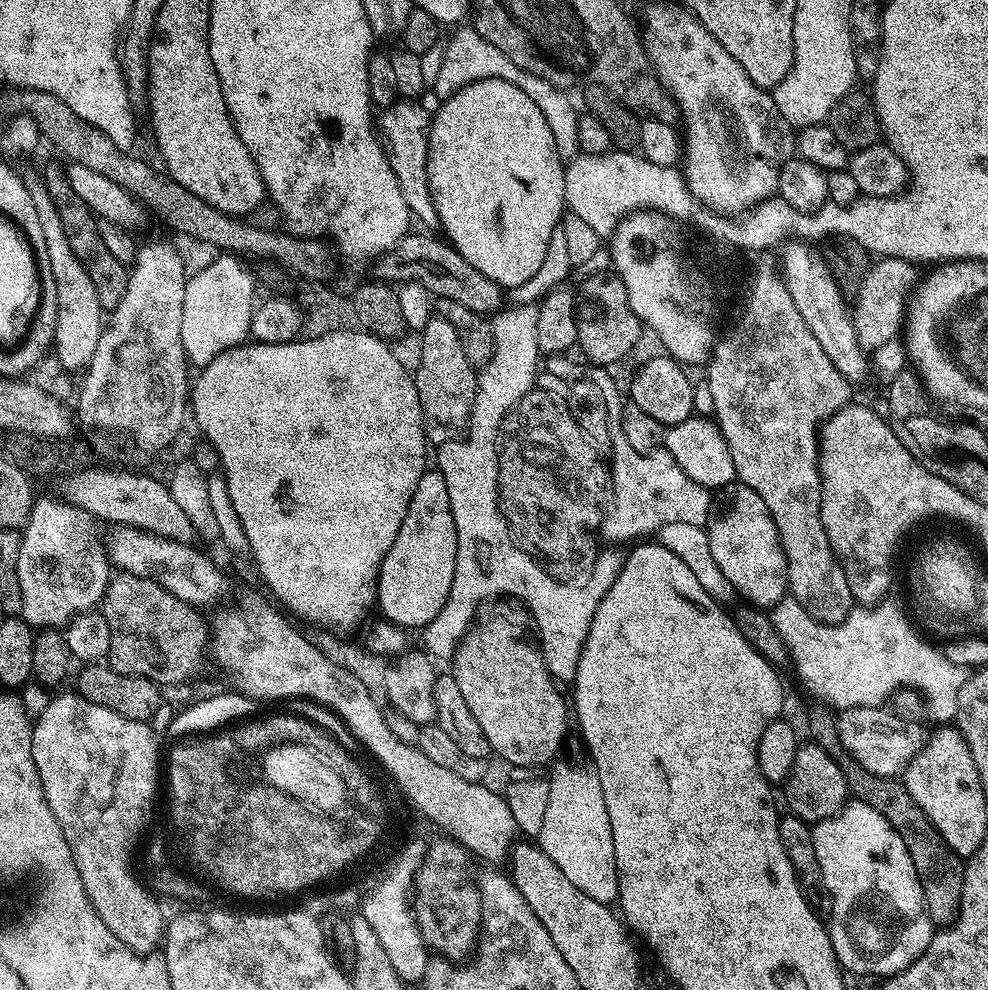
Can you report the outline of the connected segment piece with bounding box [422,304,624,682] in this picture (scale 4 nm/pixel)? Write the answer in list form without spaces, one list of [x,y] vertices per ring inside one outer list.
[[[516,304],[511,306],[512,308],[502,310],[496,315],[491,317],[492,329],[494,330],[494,354],[490,358],[490,362],[482,369],[479,369],[478,376],[484,380],[484,384],[477,382],[477,392],[480,394],[480,400],[474,398],[472,404],[472,414],[468,420],[467,429],[464,432],[462,438],[457,440],[448,441],[445,444],[439,445],[434,452],[434,460],[436,456],[435,467],[442,474],[442,478],[446,478],[446,490],[450,493],[450,510],[454,514],[454,530],[458,530],[458,554],[456,555],[456,565],[454,566],[454,582],[450,582],[450,598],[446,598],[446,606],[442,606],[442,614],[438,614],[438,618],[434,618],[434,622],[430,622],[422,629],[422,636],[424,636],[424,648],[423,651],[427,653],[433,661],[444,662],[451,661],[452,657],[456,655],[456,648],[460,645],[460,641],[464,639],[465,634],[468,633],[468,629],[472,627],[472,621],[475,620],[477,612],[480,611],[480,605],[489,603],[497,598],[511,598],[513,601],[519,602],[526,609],[531,623],[540,631],[540,640],[538,639],[538,647],[541,652],[544,653],[544,661],[548,667],[548,671],[552,673],[556,680],[566,680],[569,682],[575,681],[578,674],[578,662],[582,658],[582,650],[584,649],[584,643],[586,638],[590,634],[590,622],[594,622],[594,614],[598,610],[598,606],[602,602],[602,598],[606,594],[606,590],[610,590],[610,586],[614,586],[614,578],[618,578],[618,574],[622,570],[624,565],[624,556],[621,553],[616,553],[616,550],[600,550],[597,551],[596,561],[592,564],[592,571],[587,578],[581,579],[579,582],[565,582],[556,579],[556,577],[550,575],[547,570],[534,560],[530,554],[526,554],[519,548],[515,540],[512,538],[512,531],[508,528],[506,518],[500,513],[500,487],[498,486],[498,458],[500,453],[498,452],[492,456],[492,436],[495,436],[497,440],[502,436],[502,425],[504,423],[505,416],[515,408],[516,403],[525,396],[526,388],[532,391],[532,387],[528,384],[528,380],[536,383],[536,377],[538,373],[538,366],[536,363],[542,360],[542,353],[538,346],[538,307],[536,304]]]

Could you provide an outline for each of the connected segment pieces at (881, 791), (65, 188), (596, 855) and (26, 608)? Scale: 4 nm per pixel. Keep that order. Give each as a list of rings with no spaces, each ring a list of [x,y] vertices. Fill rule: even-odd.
[[[828,706],[818,707],[820,708],[812,708],[808,712],[808,732],[812,735],[809,736],[811,743],[822,746],[822,750],[826,750],[826,754],[830,754],[834,762],[840,764],[848,783],[848,791],[852,796],[874,806],[874,810],[878,810],[878,814],[882,814],[882,818],[886,818],[886,822],[894,826],[894,830],[910,850],[910,858],[914,862],[914,870],[922,886],[928,917],[936,926],[951,924],[956,918],[962,898],[965,861],[956,856],[954,850],[950,850],[950,846],[946,846],[942,834],[938,834],[938,830],[932,825],[922,806],[918,806],[918,802],[910,798],[910,790],[906,790],[903,782],[896,778],[870,774],[870,770],[866,770],[849,752],[844,751],[840,741],[840,731],[836,725],[837,713]]]
[[[56,164],[46,165],[42,183],[50,194],[50,202],[54,202],[54,210],[58,218],[62,220],[62,230],[66,234],[66,242],[70,250],[74,250],[74,258],[82,262],[86,274],[90,274],[90,282],[94,282],[94,291],[98,293],[100,307],[105,310],[116,308],[126,294],[129,265],[118,262],[118,258],[114,258],[114,254],[106,250],[106,242],[102,242],[102,234],[98,234],[97,217],[93,216],[86,202],[82,202],[82,198],[74,194],[63,167],[59,168]]]
[[[560,758],[551,765],[552,773],[546,776],[549,784],[549,802],[543,815],[541,832],[538,837],[540,849],[545,852],[566,874],[573,886],[578,886],[582,894],[594,898],[594,902],[611,905],[620,895],[620,875],[614,858],[614,834],[610,830],[610,814],[606,814],[606,798],[602,798],[602,782],[598,782],[596,769],[587,763],[575,764],[572,760]]]
[[[44,496],[35,501],[32,506],[32,513],[27,524],[22,529],[20,537],[20,549],[18,550],[18,583],[22,585],[22,618],[33,630],[60,630],[67,626],[76,616],[83,615],[84,612],[93,611],[103,601],[104,592],[108,588],[108,581],[114,575],[113,565],[110,563],[110,556],[104,553],[104,544],[100,541],[99,523],[94,522],[94,518],[86,510],[82,510],[75,503],[67,504],[64,500],[55,500],[52,496]]]

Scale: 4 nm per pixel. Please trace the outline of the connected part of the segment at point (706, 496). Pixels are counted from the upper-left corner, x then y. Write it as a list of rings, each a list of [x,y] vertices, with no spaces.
[[[552,354],[547,357],[546,370],[550,374],[560,375],[567,382],[574,380],[583,380],[585,376],[594,382],[594,386],[598,386],[598,390],[602,390],[602,398],[606,402],[606,410],[608,411],[608,425],[610,426],[610,442],[612,450],[610,453],[610,504],[604,520],[600,523],[598,533],[599,539],[604,540],[605,545],[620,546],[616,544],[624,544],[627,540],[631,542],[639,541],[641,538],[648,538],[651,534],[659,533],[660,528],[672,522],[686,522],[689,525],[705,527],[708,522],[708,515],[712,509],[713,493],[709,489],[703,488],[698,482],[690,478],[678,462],[671,457],[665,447],[661,446],[655,452],[639,452],[634,450],[634,446],[630,446],[630,442],[626,442],[626,434],[622,434],[622,422],[620,421],[620,405],[622,397],[616,393],[616,384],[607,376],[605,369],[600,366],[589,367],[589,372],[584,372],[585,365],[583,363],[575,364],[569,357],[564,354]]]

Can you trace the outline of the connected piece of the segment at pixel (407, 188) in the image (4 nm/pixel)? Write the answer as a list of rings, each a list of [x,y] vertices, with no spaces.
[[[407,98],[381,111],[378,116],[378,135],[384,145],[384,153],[388,155],[390,170],[394,170],[394,178],[398,178],[398,187],[402,189],[402,199],[406,201],[411,219],[425,224],[428,227],[425,229],[436,230],[440,228],[440,219],[428,181],[429,127],[430,113],[419,102],[412,101],[411,104]]]

